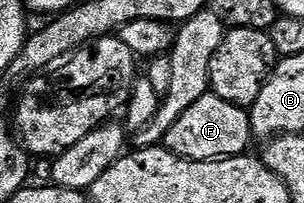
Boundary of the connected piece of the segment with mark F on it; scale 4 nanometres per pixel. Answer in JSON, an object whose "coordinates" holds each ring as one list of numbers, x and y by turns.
{"coordinates":[[212,92,204,94,167,132,164,145,173,154,190,158,192,162,216,162,219,158,235,158,246,153,249,142,254,141,246,107,236,106]]}

